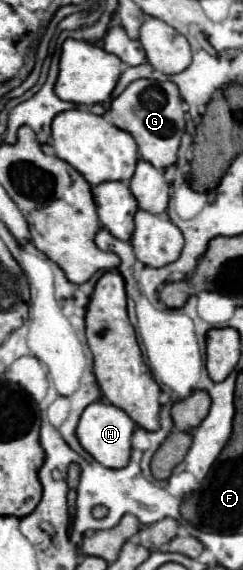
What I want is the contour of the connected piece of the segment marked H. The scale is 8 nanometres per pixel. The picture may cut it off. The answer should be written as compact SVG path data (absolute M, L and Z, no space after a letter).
M95 401L91 403L77 425L77 439L81 443L81 447L95 459L99 461L103 467L111 467L111 469L121 469L129 463L129 455L131 455L131 435L135 431L135 423L131 421L131 417L117 409L111 403L105 401Z

